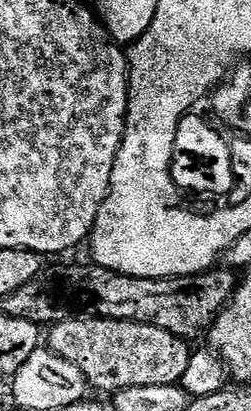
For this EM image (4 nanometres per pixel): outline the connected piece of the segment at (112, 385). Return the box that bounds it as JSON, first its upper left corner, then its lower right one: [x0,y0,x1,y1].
[46,318,192,394]

